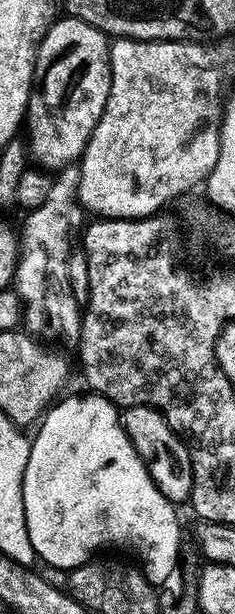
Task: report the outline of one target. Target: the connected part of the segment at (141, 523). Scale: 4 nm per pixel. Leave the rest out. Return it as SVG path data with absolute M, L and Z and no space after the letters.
M95 392L63 398L49 406L38 423L40 431L36 438L34 434L31 439L32 447L22 484L26 532L37 559L48 566L71 572L87 563L95 555L92 553L103 546L125 546L140 557L138 566L149 584L160 588L166 576L178 570L180 522L176 519L177 507L158 492L134 444L130 444L126 436L122 414L117 407L103 394Z

